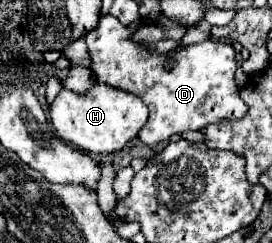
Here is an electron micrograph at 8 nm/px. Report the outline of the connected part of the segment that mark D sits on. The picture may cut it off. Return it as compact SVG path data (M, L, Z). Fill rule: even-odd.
M101 16L97 28L85 34L85 40L97 82L131 92L147 104L149 120L137 136L145 146L155 146L169 140L173 134L199 130L223 118L243 118L247 114L247 106L233 80L237 68L233 46L205 40L169 54L155 54L149 50L149 44L133 40L139 26L139 22L125 26L115 16ZM169 60L173 62L171 68L165 66Z

